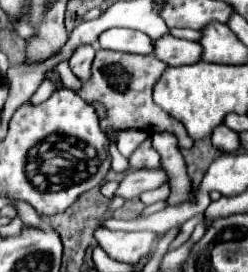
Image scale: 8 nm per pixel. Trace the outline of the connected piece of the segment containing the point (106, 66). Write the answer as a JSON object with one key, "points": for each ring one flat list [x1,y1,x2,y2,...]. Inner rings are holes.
{"points":[[99,49,91,68,91,79,83,83,83,89,79,95,91,103,91,101,101,101,107,107,107,119,101,121,103,129,113,127,113,129,141,129,159,133,159,131,169,131,179,139,179,149,191,149,193,139,187,135,185,127,171,115,167,115,161,107,157,107,151,99,151,91,155,81,163,75,167,69,167,63,159,61,153,55,131,55,131,53,119,53,119,51]]}

